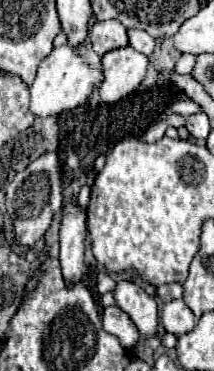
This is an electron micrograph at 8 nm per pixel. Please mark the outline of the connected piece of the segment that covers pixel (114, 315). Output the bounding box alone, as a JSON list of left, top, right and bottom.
[102,306,140,350]

